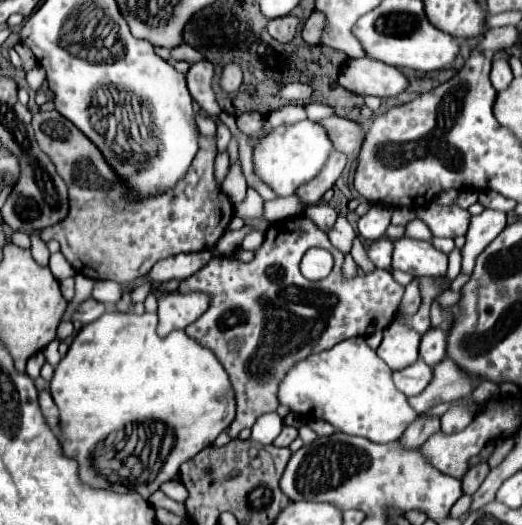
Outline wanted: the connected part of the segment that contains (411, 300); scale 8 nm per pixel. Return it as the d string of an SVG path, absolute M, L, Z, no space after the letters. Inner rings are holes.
M414 278L408 286L406 286L406 294L402 298L402 306L400 306L400 312L406 312L406 314L414 314L420 306L420 282Z

